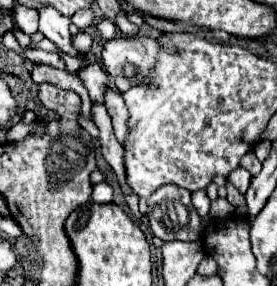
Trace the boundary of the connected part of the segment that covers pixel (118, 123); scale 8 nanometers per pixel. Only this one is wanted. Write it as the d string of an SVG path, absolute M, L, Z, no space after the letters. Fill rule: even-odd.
M107 90L105 92L105 106L107 106L107 112L113 120L113 130L115 130L115 136L119 142L125 142L125 132L127 132L127 108L125 108L125 102L123 102L123 96L121 92L117 90Z

